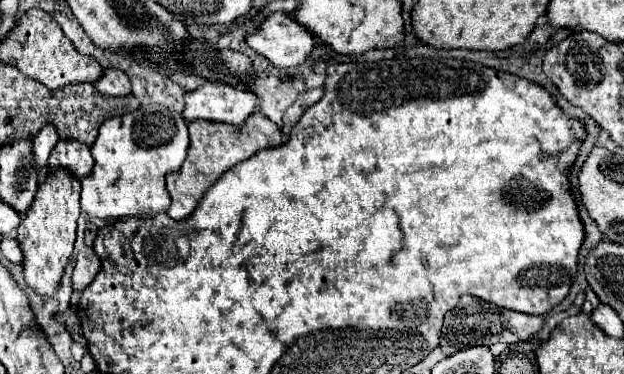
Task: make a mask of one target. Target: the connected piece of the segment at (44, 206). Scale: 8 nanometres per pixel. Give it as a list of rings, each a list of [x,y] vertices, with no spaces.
[[[65,169],[47,175],[47,179],[39,185],[33,205],[27,209],[25,219],[17,229],[17,243],[23,251],[23,277],[27,285],[41,297],[53,297],[59,291],[63,271],[73,253],[79,217],[79,189],[79,181],[75,181],[75,177],[69,175]]]

